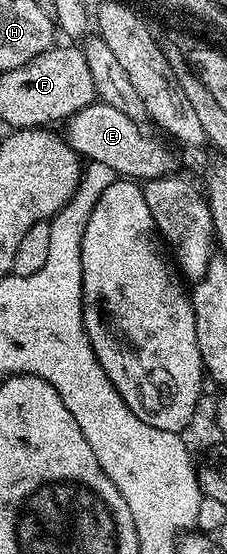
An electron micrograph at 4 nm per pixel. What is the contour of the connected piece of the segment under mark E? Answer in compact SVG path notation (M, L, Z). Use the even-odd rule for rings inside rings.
M95 101L65 120L64 138L83 160L108 165L108 169L112 169L118 177L145 181L175 174L179 170L173 151L175 148L165 147L142 126L139 120L128 117L128 113L120 113L120 109L115 109L113 105Z

